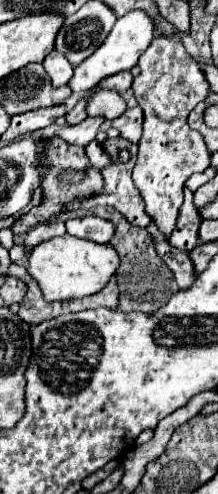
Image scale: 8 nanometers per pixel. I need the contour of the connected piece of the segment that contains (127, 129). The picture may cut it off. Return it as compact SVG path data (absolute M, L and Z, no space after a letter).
M133 107L133 109L127 109L121 117L113 119L111 125L115 129L119 129L119 133L131 141L131 143L137 143L141 139L141 133L143 133L143 111L139 107Z

